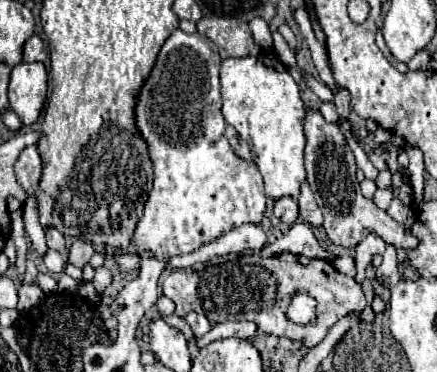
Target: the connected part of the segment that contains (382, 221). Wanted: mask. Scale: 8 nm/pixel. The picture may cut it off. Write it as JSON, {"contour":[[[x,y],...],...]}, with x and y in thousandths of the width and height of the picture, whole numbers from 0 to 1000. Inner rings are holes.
{"contour":[[[703,293],[703,325],[698,325],[698,460],[703,460],[703,492],[712,497],[712,513],[721,519],[725,551],[739,567],[739,616],[748,637],[780,664],[812,664],[822,659],[844,626],[867,632],[881,653],[895,653],[904,664],[918,664],[927,675],[950,669],[959,659],[959,642],[918,599],[895,589],[876,562],[867,562],[854,540],[835,535],[822,508],[822,487],[812,481],[812,422],[799,401],[780,347],[767,331],[748,331],[730,298]]]}

